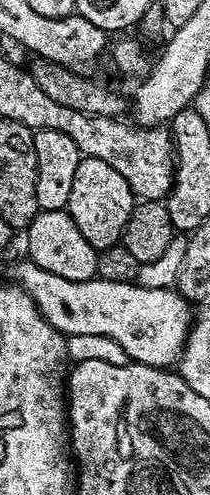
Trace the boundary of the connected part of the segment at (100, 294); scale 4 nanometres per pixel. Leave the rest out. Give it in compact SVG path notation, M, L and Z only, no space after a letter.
M24 261L16 269L18 286L29 293L31 300L37 305L39 312L45 317L53 329L57 329L66 337L69 335L100 335L109 337L125 349L128 360L133 363L144 363L150 367L174 368L183 353L187 335L191 332L193 308L178 290L170 287L149 289L140 287L138 282L122 283L121 281L93 278L89 280L71 281L57 277L46 269L39 268L35 263Z

